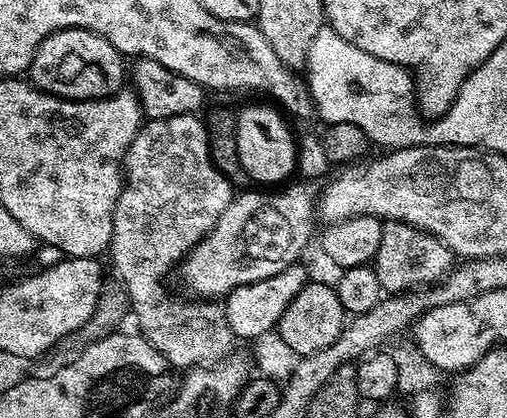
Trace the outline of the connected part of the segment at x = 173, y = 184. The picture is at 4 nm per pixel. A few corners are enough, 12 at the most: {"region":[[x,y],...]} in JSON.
{"region":[[197,114],[143,122],[108,260],[171,368],[235,350],[162,284],[228,209]]}

